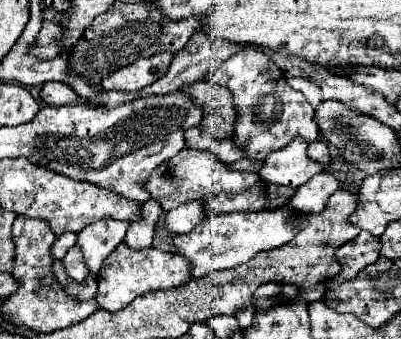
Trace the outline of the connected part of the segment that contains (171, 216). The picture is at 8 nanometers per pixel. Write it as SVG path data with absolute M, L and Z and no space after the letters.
M204 201L184 203L166 213L166 229L172 233L188 233L192 231L192 227L196 227L196 223L202 221L202 215L204 215Z

